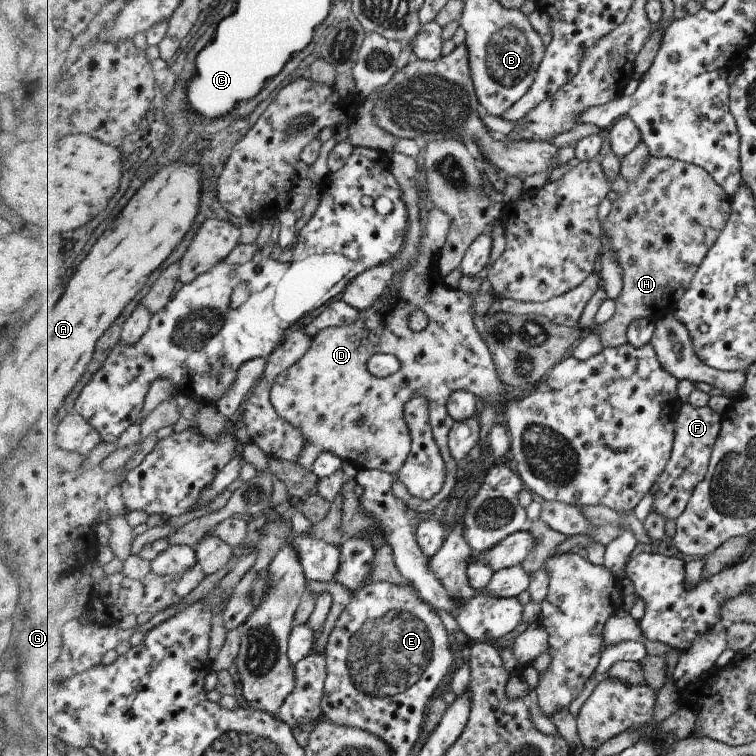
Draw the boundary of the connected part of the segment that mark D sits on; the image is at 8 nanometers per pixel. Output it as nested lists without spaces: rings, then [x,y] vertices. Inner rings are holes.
[[[441,208],[431,209],[429,220],[424,224],[423,240],[421,240],[421,252],[417,258],[411,262],[409,270],[401,278],[401,286],[397,294],[391,296],[383,295],[369,310],[359,311],[357,322],[339,328],[331,327],[322,330],[314,336],[313,344],[309,352],[296,365],[284,370],[276,378],[272,388],[272,401],[281,418],[288,420],[296,426],[305,436],[305,448],[297,460],[297,464],[312,472],[317,458],[325,451],[333,452],[345,461],[352,461],[360,470],[379,469],[397,474],[407,458],[413,444],[411,428],[405,420],[405,406],[413,396],[425,396],[429,400],[430,422],[439,448],[447,464],[447,482],[443,490],[433,496],[431,500],[425,500],[411,494],[411,491],[401,482],[395,481],[393,490],[395,494],[407,502],[407,506],[419,514],[427,512],[430,514],[451,494],[455,488],[457,480],[457,460],[451,454],[449,437],[455,423],[452,414],[447,410],[447,402],[452,398],[453,392],[457,390],[467,390],[473,392],[479,399],[479,403],[485,400],[494,409],[499,408],[501,400],[505,398],[505,383],[499,378],[499,371],[493,360],[493,353],[489,348],[488,342],[481,338],[481,332],[475,326],[477,316],[485,316],[496,298],[491,292],[477,292],[475,298],[469,293],[458,288],[451,288],[445,282],[445,276],[441,274],[440,258],[441,249],[447,242],[447,236],[451,232],[453,218],[443,212]],[[415,310],[423,310],[429,315],[429,324],[424,331],[415,332],[409,326],[409,316]],[[373,354],[393,354],[399,362],[400,368],[397,372],[388,377],[377,378],[367,370],[367,362]]]

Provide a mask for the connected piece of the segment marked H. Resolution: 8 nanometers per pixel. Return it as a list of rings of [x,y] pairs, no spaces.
[[[651,155],[643,174],[637,180],[631,182],[620,176],[612,190],[621,194],[621,197],[612,202],[610,212],[602,223],[602,230],[609,236],[611,250],[617,254],[617,262],[623,267],[625,286],[621,296],[616,299],[617,314],[613,320],[597,322],[592,331],[593,334],[599,334],[603,348],[617,348],[627,344],[628,328],[639,318],[658,320],[675,313],[677,304],[692,286],[697,270],[709,250],[716,245],[732,213],[732,199],[708,170],[671,157]]]

